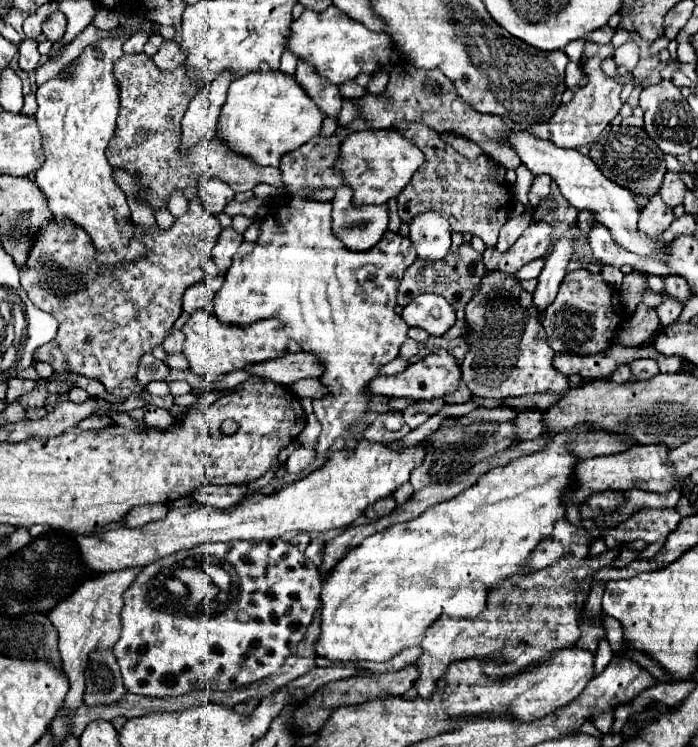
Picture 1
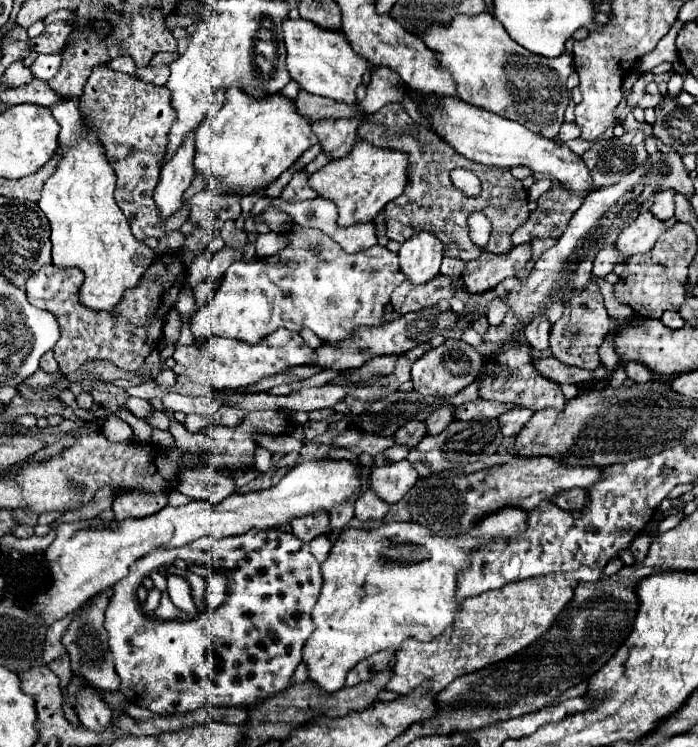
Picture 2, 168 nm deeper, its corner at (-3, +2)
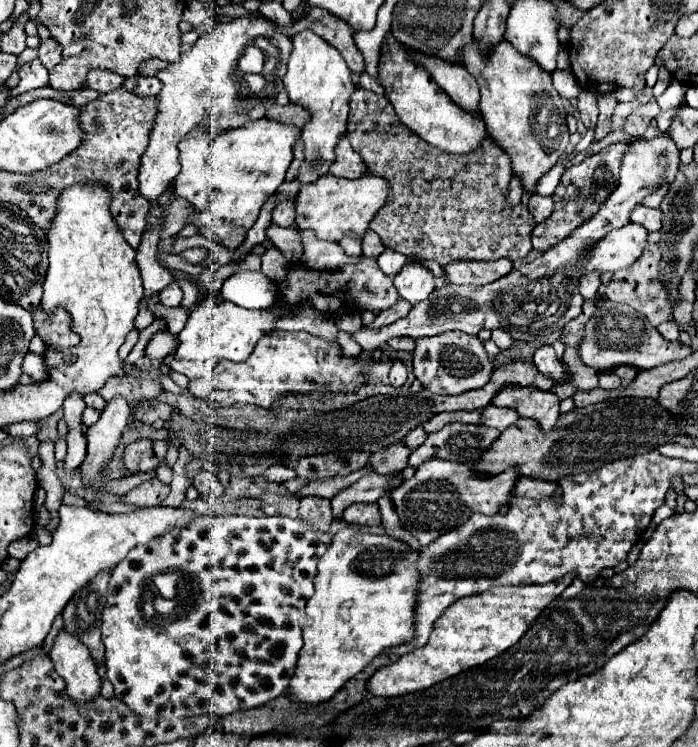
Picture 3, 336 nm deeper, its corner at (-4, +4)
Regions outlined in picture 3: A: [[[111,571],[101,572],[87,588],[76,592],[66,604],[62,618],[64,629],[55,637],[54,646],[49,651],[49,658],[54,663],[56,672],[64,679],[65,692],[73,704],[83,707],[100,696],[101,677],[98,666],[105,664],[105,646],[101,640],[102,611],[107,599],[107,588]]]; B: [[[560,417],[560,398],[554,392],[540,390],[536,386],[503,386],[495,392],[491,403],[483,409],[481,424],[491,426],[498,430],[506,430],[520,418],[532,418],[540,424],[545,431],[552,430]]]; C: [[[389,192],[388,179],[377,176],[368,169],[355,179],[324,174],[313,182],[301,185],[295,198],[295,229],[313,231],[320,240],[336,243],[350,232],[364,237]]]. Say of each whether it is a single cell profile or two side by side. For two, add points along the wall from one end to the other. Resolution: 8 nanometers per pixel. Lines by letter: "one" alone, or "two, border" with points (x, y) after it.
A: two, border (63, 630), (68, 631), (83, 643), (87, 647), (90, 657), (96, 663)
B: two, border (490, 403), (498, 406), (512, 407), (521, 417)
C: one

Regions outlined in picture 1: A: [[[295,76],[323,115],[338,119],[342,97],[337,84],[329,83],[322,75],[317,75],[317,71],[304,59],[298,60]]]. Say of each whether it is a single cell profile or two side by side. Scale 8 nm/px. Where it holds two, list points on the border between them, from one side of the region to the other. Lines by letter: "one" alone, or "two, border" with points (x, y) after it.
A: one

